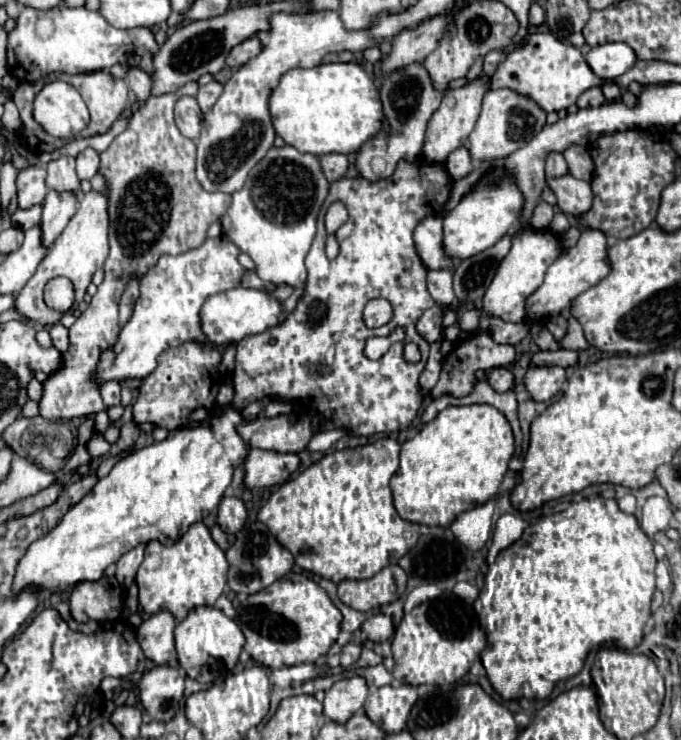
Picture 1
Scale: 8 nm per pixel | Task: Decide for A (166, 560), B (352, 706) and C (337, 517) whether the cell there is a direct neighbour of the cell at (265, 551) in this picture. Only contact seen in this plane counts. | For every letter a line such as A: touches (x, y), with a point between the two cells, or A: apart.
A: touches (227, 570)
B: apart
C: touches (277, 540)

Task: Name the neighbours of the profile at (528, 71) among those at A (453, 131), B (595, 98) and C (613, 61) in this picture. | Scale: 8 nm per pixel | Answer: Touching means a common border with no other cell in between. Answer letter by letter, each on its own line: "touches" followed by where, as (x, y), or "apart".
A: touches (489, 80)
B: touches (587, 90)
C: touches (592, 69)

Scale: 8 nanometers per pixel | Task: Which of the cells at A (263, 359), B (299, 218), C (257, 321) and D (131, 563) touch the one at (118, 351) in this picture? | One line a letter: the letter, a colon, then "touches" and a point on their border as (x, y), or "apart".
A: apart
B: touches (232, 241)
C: touches (204, 303)
D: apart

